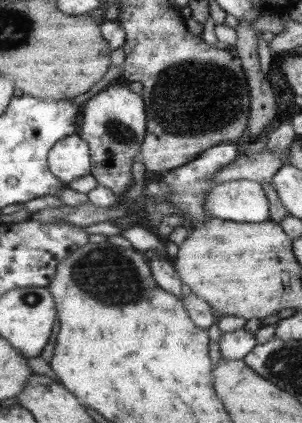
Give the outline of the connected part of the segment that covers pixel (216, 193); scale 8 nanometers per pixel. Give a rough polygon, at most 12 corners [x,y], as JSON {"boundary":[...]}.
{"boundary":[[236,180],[207,195],[212,218],[238,223],[270,220],[260,183]]}

